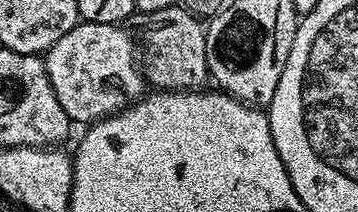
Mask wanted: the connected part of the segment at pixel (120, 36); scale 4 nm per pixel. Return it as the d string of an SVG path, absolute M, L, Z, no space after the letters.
M79 22L66 37L58 37L58 41L43 56L46 73L50 77L50 85L54 85L54 93L58 101L62 101L62 109L66 109L73 124L91 125L116 115L131 107L146 91L146 78L141 64L138 62L138 47L133 36L124 32L123 26L115 23Z

